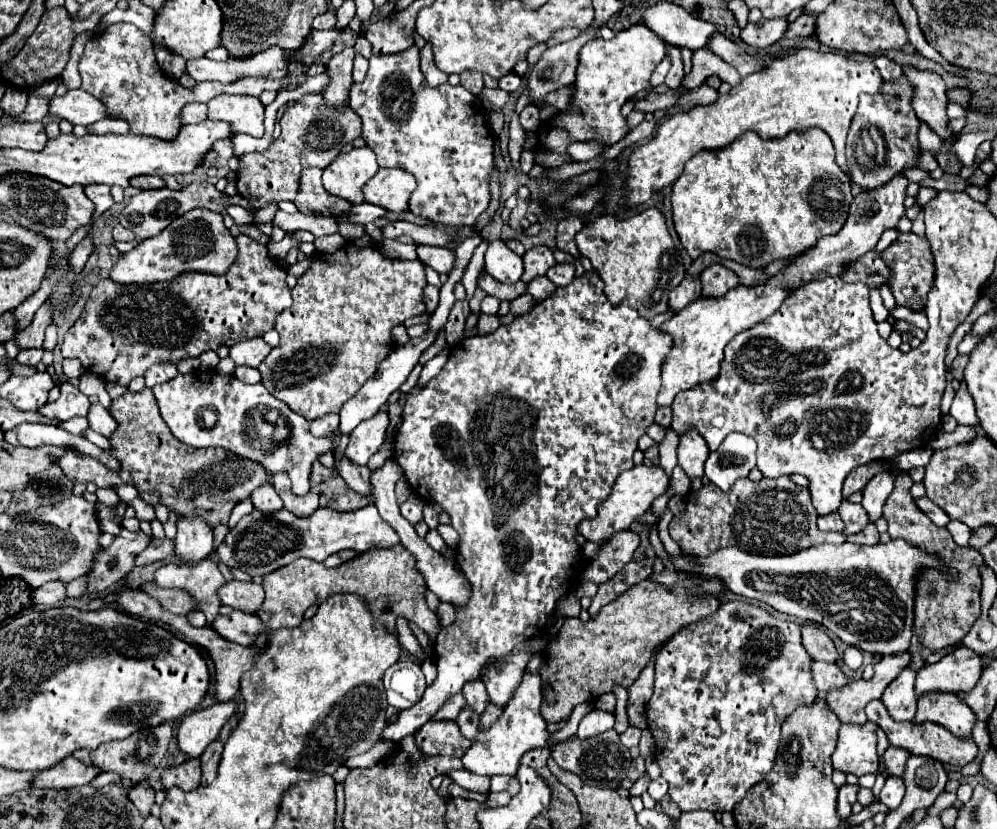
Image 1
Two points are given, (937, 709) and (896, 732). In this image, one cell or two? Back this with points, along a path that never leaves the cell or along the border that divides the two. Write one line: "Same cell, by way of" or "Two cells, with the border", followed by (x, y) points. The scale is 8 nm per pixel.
Two cells, with the border (912, 721), (917, 725), (928, 722), (936, 723), (960, 738), (970, 738), (971, 736)

